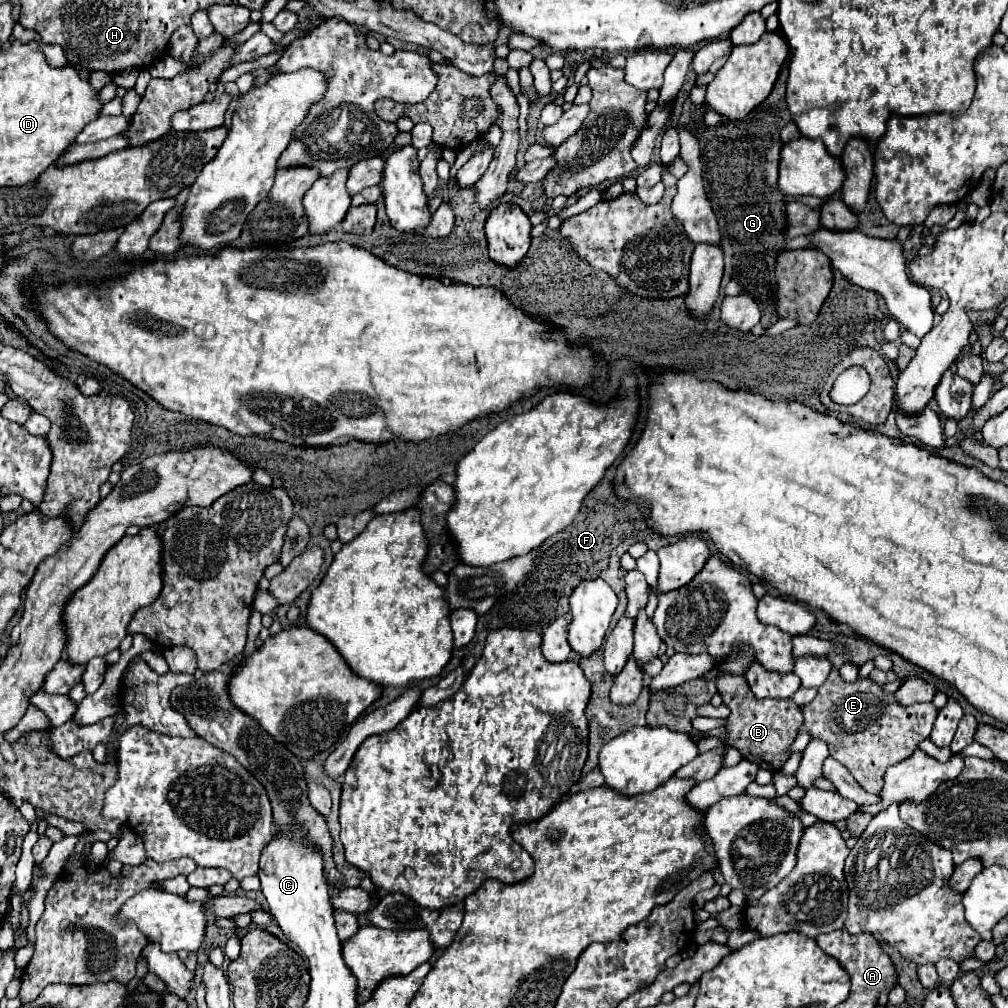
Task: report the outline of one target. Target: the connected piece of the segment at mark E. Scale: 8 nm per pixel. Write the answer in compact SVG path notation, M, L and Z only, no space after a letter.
M832 669L814 701L804 705L802 711L806 719L802 729L810 731L812 737L824 739L830 747L830 755L852 773L860 787L874 795L882 789L886 769L910 757L918 749L918 743L930 737L932 725L938 717L934 703L904 707L894 693L884 693L884 689L872 679L858 677L854 683L846 683L838 669Z

